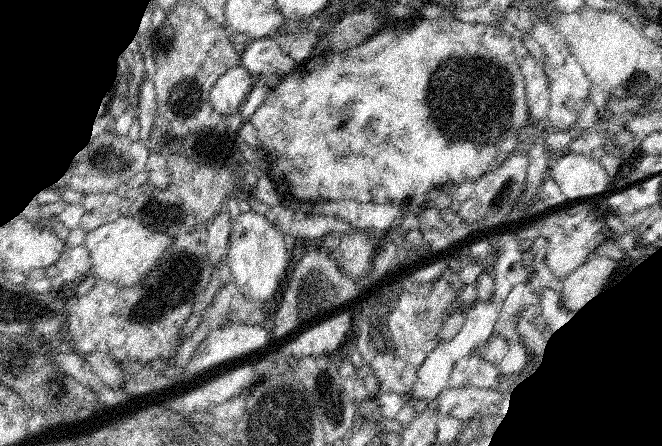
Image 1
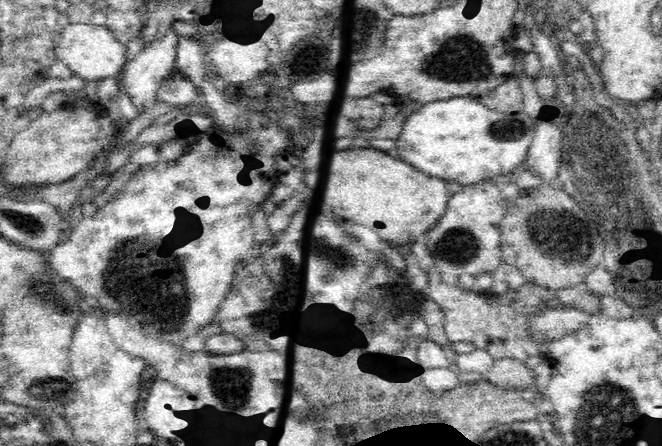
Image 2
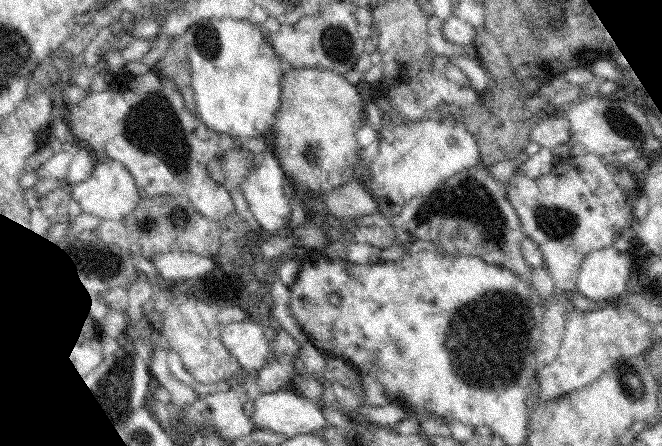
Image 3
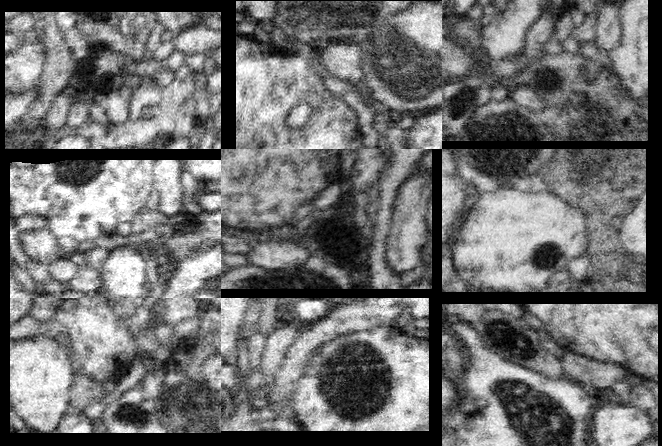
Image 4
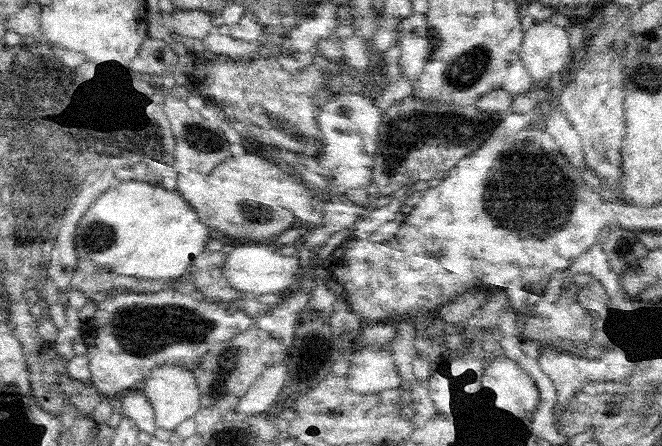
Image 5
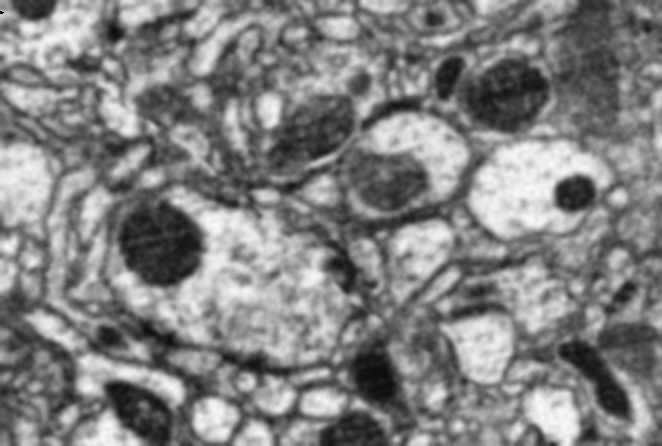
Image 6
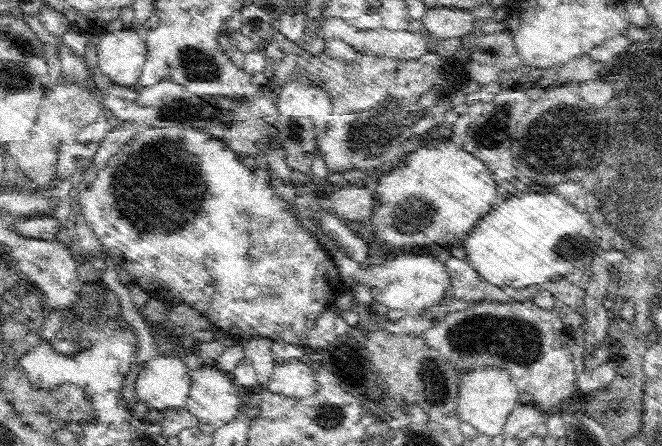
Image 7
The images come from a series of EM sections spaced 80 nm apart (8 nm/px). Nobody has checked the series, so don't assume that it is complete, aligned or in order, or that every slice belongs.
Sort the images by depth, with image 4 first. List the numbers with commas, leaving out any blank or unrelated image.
4, 6, 1, 7, 5, 3, 2

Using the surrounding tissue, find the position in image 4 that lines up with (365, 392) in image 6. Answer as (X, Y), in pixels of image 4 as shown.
(322, 249)

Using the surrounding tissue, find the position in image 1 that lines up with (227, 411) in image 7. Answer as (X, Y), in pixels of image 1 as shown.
(239, 20)

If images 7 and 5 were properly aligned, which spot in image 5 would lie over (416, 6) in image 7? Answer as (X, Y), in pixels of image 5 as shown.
(229, 10)

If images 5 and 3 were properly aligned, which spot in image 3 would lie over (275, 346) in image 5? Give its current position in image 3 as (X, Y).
(214, 249)

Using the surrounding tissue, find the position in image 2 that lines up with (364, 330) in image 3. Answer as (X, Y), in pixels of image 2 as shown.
(209, 165)

